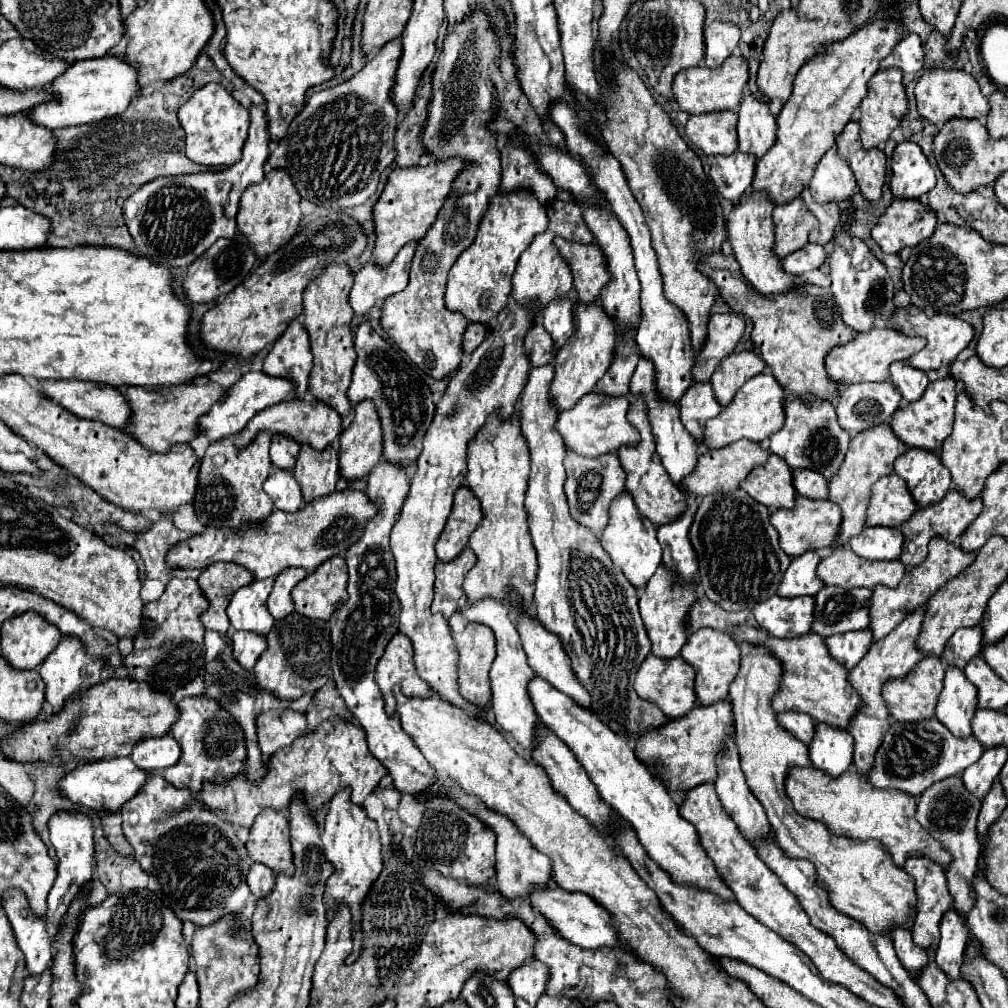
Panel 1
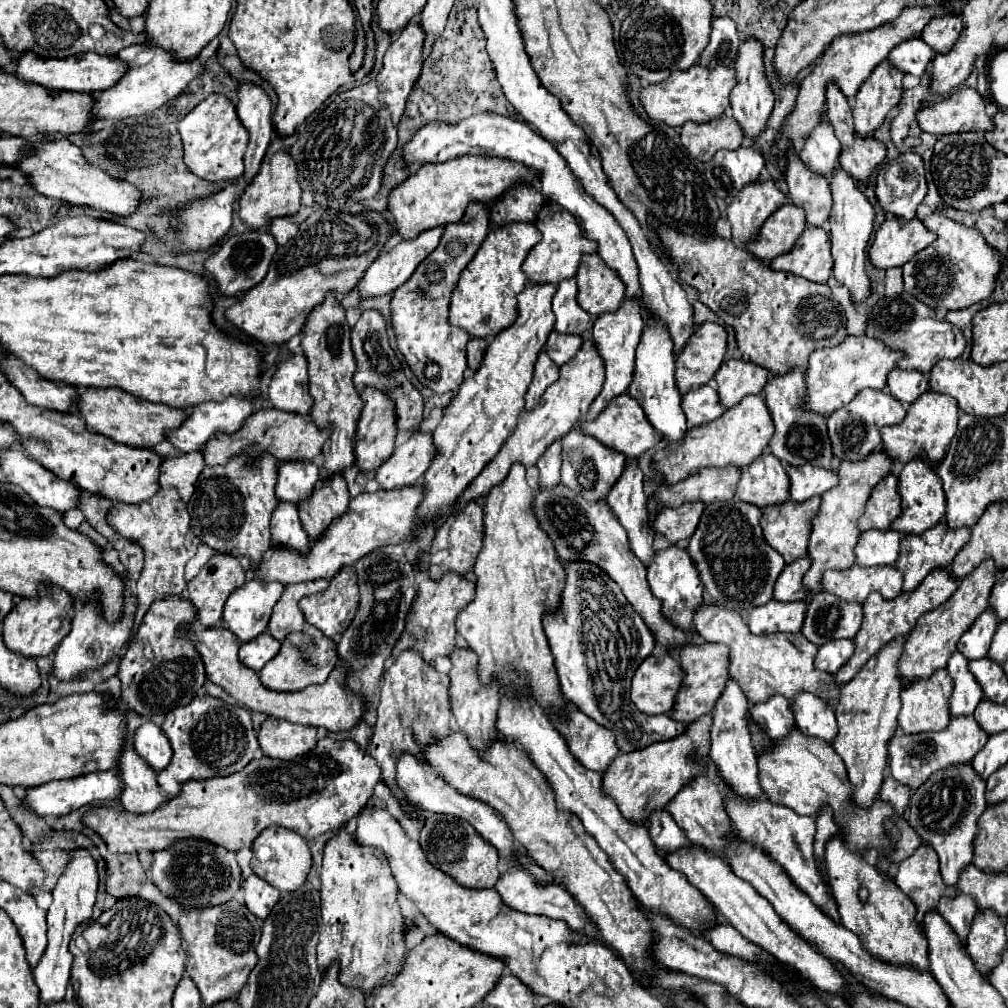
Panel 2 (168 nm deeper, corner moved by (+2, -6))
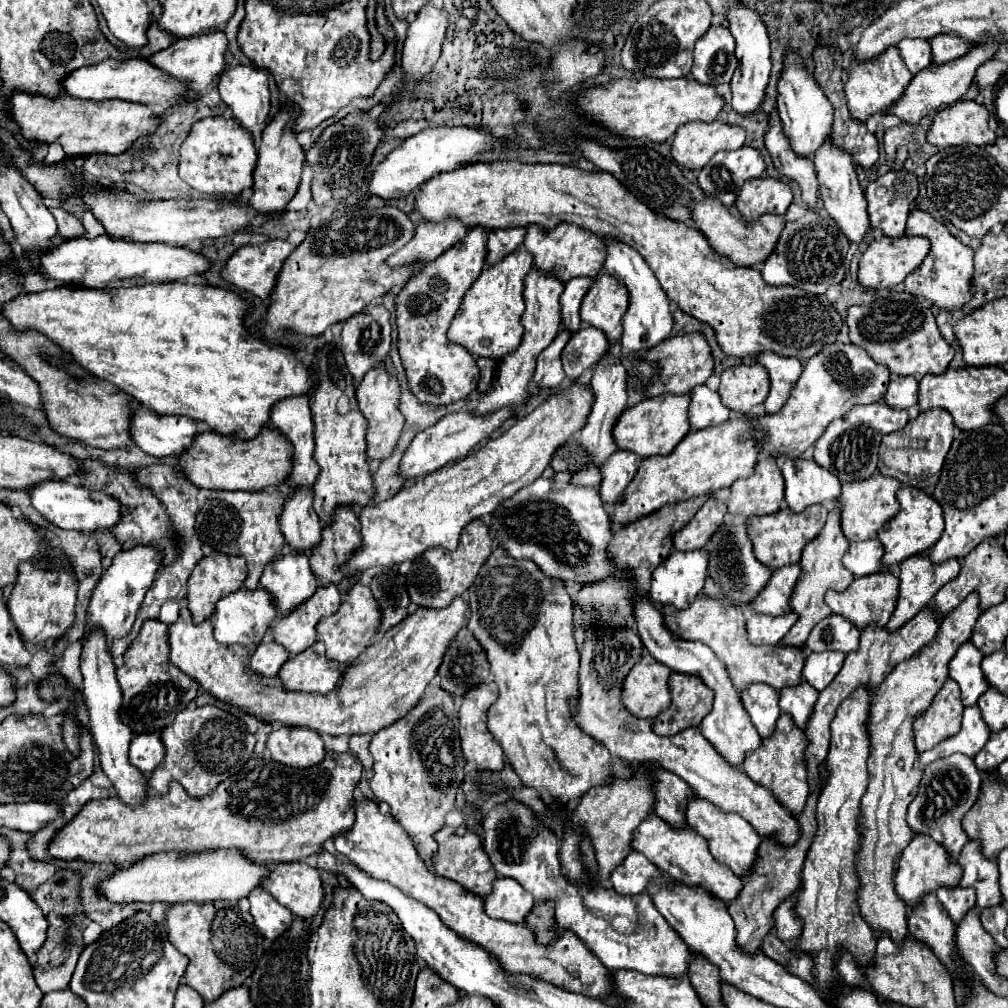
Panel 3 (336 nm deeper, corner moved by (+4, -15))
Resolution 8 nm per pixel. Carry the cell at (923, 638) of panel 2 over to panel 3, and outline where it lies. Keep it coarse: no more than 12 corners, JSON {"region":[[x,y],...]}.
{"region":[[978,596],[944,616],[870,702],[858,906],[896,944],[908,906],[894,864],[914,832],[912,724],[970,640]]}

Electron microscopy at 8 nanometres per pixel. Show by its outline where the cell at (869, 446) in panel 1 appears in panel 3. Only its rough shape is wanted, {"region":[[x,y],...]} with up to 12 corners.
{"region":[[840,512],[806,544],[790,608],[798,622],[778,646],[804,648],[832,614],[828,590],[854,580],[842,566],[848,540]]}

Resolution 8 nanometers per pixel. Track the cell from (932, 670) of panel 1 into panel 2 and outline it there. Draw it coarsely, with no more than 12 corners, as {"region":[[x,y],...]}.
{"region":[[946,669],[900,693],[904,733],[950,723],[952,681]]}

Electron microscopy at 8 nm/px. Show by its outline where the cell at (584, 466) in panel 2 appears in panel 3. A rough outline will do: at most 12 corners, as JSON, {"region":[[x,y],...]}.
{"region":[[616,356],[594,366],[594,404],[580,444],[592,464],[574,484],[598,486],[616,452],[612,428],[626,410],[628,370]]}

